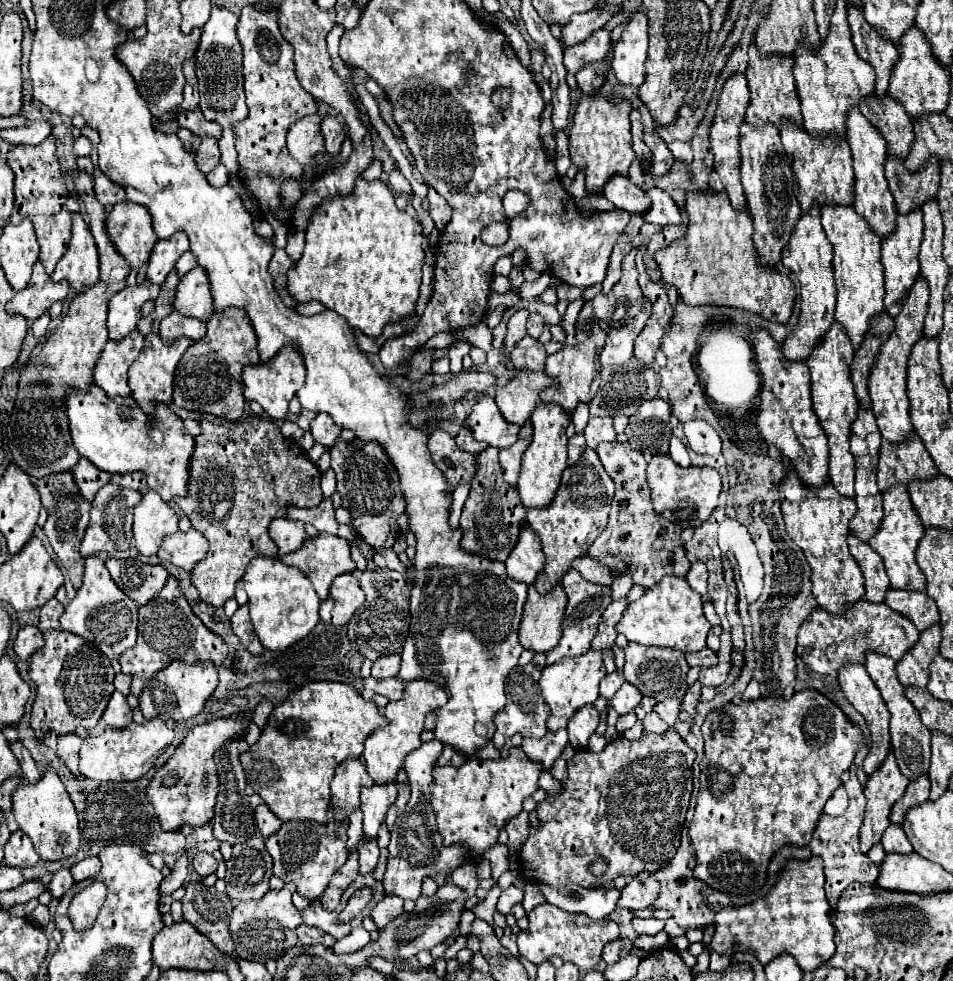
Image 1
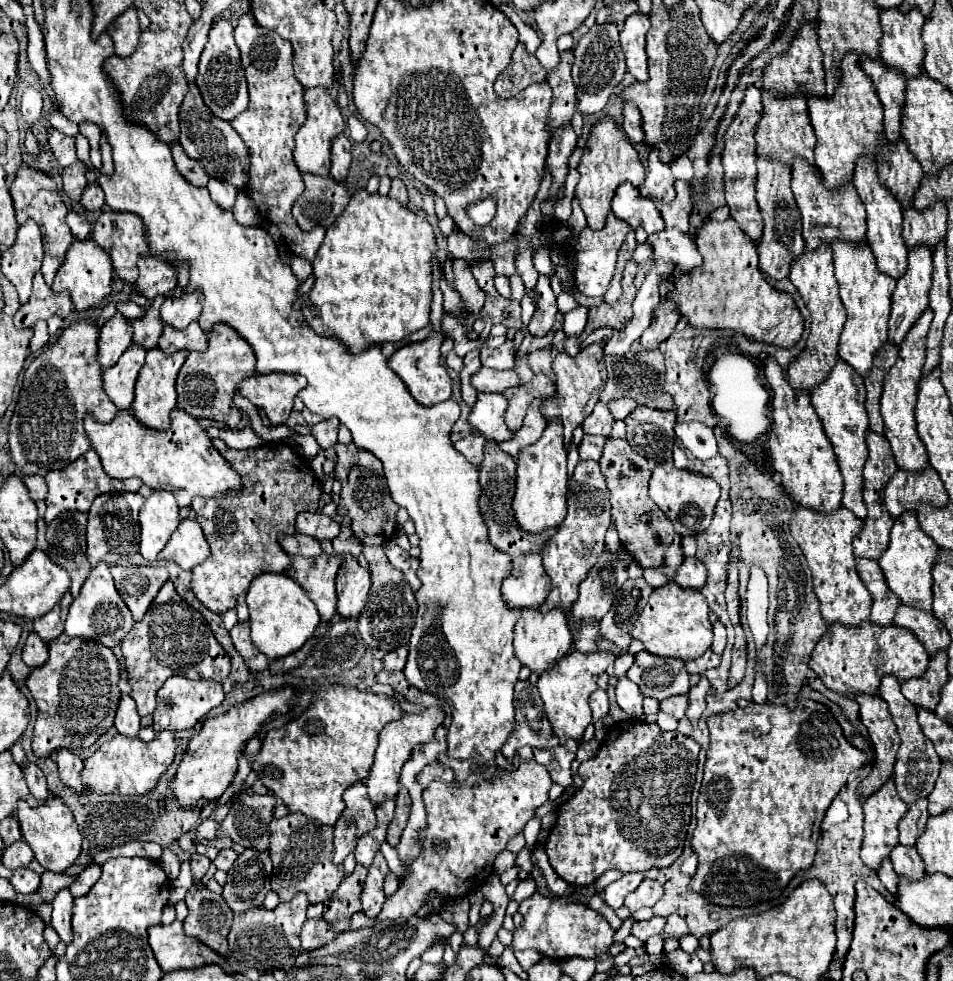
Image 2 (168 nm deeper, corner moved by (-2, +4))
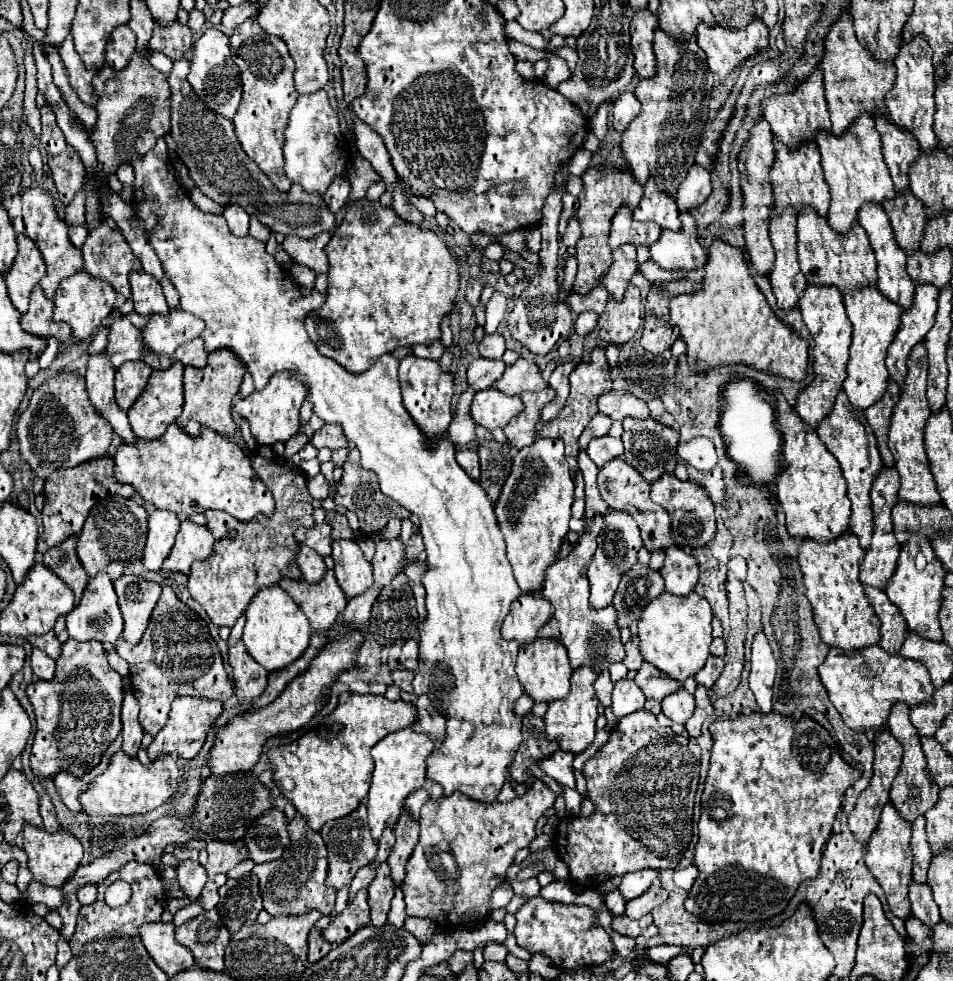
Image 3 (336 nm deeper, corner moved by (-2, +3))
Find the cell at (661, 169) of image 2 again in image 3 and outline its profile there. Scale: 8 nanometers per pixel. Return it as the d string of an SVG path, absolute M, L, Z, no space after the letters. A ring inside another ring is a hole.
M650 178L648 184L644 186L644 198L640 202L640 206L634 210L632 214L638 222L656 222L660 224L662 228L668 228L668 230L680 230L680 220L678 220L678 206L674 202L672 196L668 194L662 194L654 180Z

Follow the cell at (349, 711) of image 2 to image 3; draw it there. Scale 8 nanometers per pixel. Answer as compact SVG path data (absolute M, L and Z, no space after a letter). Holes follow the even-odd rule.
M342 694L338 708L322 718L322 722L308 730L302 738L288 746L268 750L274 768L274 782L284 798L308 820L312 830L320 830L326 822L344 818L366 798L374 762L370 750L384 736L414 724L418 710L404 700L388 700L374 694Z

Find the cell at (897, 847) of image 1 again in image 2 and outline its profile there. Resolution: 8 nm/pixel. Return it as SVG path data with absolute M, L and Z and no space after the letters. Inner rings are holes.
M898 843L896 849L892 849L890 859L892 859L894 871L900 875L906 875L910 879L920 879L924 875L924 861L920 861L916 847L904 847Z

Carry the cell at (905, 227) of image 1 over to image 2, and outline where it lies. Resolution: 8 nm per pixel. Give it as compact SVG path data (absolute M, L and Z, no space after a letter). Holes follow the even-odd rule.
M916 245L908 251L908 269L906 273L896 279L896 289L892 293L892 309L890 309L890 331L888 341L900 343L908 329L914 325L914 321L922 315L922 311L928 305L928 289L932 281L932 251L926 245Z

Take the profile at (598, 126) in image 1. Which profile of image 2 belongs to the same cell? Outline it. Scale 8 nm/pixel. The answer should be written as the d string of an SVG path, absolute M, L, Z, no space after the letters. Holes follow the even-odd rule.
M604 117L592 125L590 137L584 145L582 159L578 163L578 171L580 171L580 183L576 187L576 197L580 199L582 211L586 213L586 221L592 229L604 227L606 215L610 213L612 195L620 183L630 181L634 187L640 187L644 181L644 165L638 157L638 151L612 117Z

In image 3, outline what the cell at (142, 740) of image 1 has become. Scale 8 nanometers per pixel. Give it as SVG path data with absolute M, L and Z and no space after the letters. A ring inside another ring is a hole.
M116 752L112 756L110 766L102 776L98 776L88 792L80 794L80 804L86 814L90 816L132 816L132 814L146 814L158 806L162 806L178 786L178 766L176 760L168 754L156 758L150 768L142 766L138 758L130 758L124 752Z

